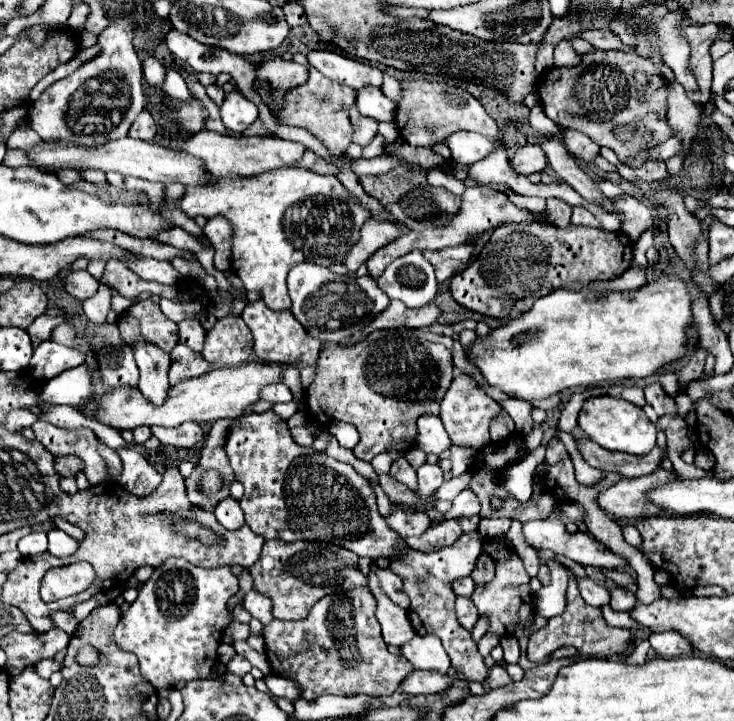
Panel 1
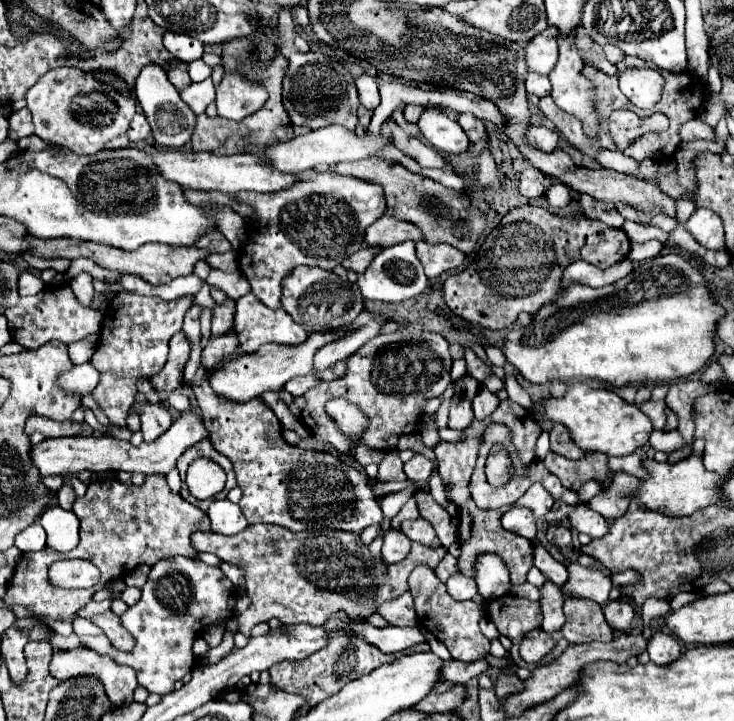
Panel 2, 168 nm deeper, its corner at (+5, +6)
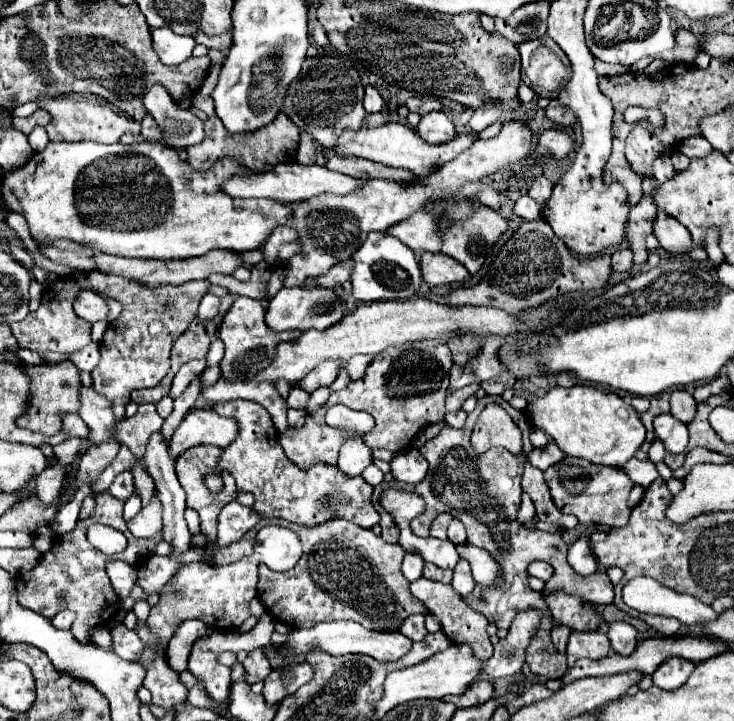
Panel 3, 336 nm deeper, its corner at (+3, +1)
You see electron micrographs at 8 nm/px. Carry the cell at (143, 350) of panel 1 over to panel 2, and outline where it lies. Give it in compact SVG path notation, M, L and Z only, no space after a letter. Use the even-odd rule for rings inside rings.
M142 404L138 408L142 418L142 434L144 442L154 442L160 434L164 434L172 424L172 414L162 404Z

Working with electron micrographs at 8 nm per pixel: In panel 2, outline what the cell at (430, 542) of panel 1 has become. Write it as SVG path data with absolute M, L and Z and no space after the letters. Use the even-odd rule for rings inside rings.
M252 524L236 536L222 536L214 532L194 532L192 544L198 552L212 552L220 560L238 564L246 570L246 594L252 600L252 606L238 616L238 631L246 638L250 638L250 630L260 624L268 622L270 618L278 618L282 624L298 624L308 622L312 626L320 626L336 612L346 612L348 618L370 618L376 614L376 608L384 602L390 602L402 596L408 590L408 576L414 566L430 566L436 568L438 562L444 558L444 548L428 548L422 544L412 542L412 552L406 560L398 564L386 564L382 558L372 558L366 544L362 544L360 534L350 534L342 530L304 530L304 532L290 532L284 526L274 524Z

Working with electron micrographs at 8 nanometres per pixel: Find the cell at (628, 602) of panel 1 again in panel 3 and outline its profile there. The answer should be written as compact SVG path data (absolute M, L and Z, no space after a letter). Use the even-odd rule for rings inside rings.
M614 621L608 625L608 639L612 645L612 651L620 655L630 655L636 647L636 629L630 623L624 621Z

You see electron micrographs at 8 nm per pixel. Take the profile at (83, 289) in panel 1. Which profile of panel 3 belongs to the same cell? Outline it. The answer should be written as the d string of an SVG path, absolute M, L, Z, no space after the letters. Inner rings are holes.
M84 289L78 293L76 301L74 301L74 311L76 315L80 315L82 319L96 323L96 321L104 321L108 307L106 307L106 299L90 289Z

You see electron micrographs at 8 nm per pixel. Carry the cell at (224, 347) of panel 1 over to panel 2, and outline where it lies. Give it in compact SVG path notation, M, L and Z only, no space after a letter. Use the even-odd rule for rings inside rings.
M236 332L222 334L216 340L210 340L208 342L208 346L202 350L200 362L210 372L210 370L216 370L236 350L238 350L238 336L236 336Z

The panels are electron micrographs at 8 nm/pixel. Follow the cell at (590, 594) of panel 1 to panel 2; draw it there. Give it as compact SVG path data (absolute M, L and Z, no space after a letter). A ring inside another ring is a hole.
M538 546L536 552L534 552L534 566L554 584L562 586L566 580L568 580L568 572L566 572L566 566L562 562L558 562L556 558L552 558L548 554L546 548Z

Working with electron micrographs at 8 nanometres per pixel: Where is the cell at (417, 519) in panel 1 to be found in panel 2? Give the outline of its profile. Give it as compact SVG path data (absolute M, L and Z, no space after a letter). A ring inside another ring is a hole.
M418 518L418 520L406 520L402 522L402 528L400 528L410 540L414 542L420 542L424 546L442 546L442 542L438 540L434 528L430 526L430 522L426 522L424 518Z

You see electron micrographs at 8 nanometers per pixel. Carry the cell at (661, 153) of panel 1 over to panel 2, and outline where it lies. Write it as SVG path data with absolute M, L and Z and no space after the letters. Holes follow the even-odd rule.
M692 118L690 122L686 122L680 128L680 138L682 138L682 142L690 142L690 140L696 140L696 138L716 140L716 130L712 126L708 126L706 122L702 122L700 118Z

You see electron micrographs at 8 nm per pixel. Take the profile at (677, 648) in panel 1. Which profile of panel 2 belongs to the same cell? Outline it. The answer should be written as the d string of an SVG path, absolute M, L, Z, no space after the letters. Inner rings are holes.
M654 634L650 638L650 644L648 644L648 654L650 654L650 660L658 666L668 666L670 662L678 660L682 650L680 650L680 644L668 636L668 634Z

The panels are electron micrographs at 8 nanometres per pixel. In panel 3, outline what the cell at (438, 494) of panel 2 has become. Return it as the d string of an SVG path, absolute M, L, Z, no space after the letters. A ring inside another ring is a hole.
M450 521L450 525L448 525L448 539L450 539L454 545L464 543L464 541L466 541L464 525L462 525L462 523L454 523L454 521Z

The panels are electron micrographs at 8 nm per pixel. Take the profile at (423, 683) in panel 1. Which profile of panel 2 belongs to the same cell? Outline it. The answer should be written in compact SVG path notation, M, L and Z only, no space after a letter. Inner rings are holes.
M486 658L474 660L474 662L460 662L460 660L450 660L442 668L442 680L454 682L454 684L466 684L468 680L480 676L490 668Z

